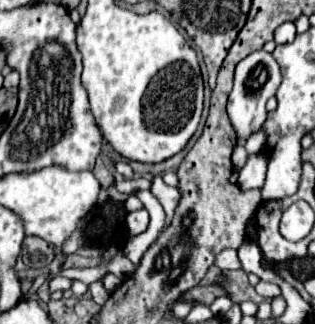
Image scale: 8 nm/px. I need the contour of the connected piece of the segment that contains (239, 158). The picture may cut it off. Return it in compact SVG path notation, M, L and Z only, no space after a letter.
M240 142L240 144L236 144L236 148L234 148L234 154L232 154L234 172L238 172L238 168L242 168L242 166L246 164L246 160L248 160L248 154L246 154L246 150L244 150L242 142Z

